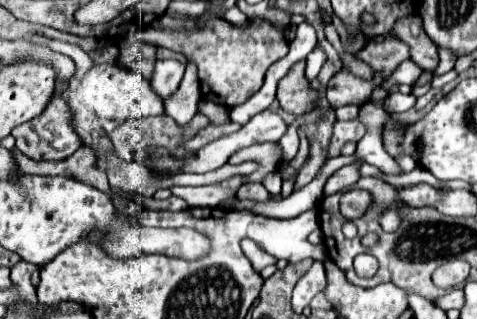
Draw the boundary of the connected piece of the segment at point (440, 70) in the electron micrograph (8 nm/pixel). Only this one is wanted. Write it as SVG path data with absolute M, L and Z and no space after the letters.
M438 49L438 51L440 51L440 63L438 63L438 67L431 72L432 75L444 75L444 73L448 73L450 69L454 69L454 57L448 55L448 49Z

